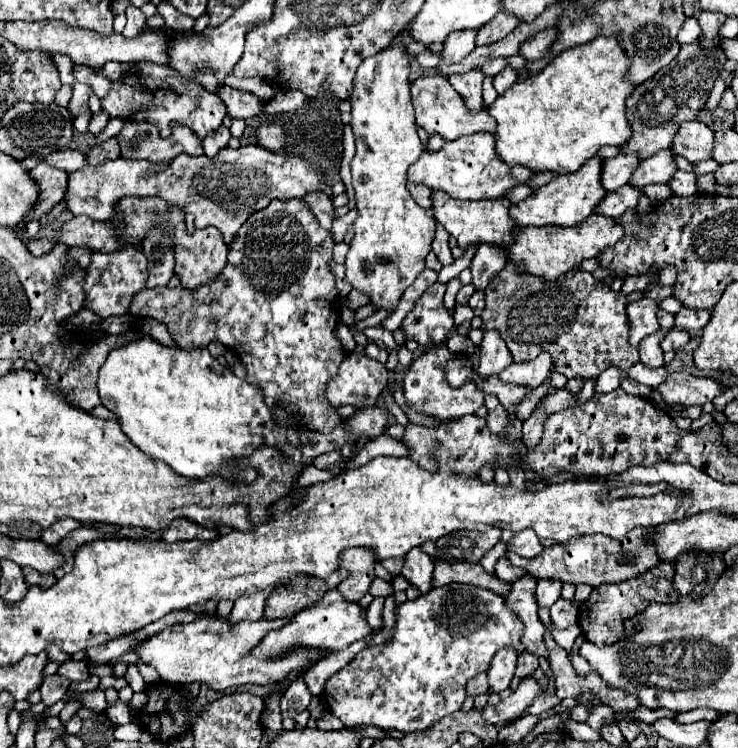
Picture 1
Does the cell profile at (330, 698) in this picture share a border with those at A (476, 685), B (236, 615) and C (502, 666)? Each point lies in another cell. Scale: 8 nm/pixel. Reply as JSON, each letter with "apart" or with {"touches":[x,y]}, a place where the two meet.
{"A":{"touches":[471,679]},"B":"apart","C":{"touches":[499,650]}}

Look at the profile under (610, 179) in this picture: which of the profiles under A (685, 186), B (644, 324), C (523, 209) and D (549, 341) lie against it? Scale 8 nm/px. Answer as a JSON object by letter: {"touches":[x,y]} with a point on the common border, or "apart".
{"A":"apart","B":"apart","C":{"touches":[601,176]},"D":"apart"}

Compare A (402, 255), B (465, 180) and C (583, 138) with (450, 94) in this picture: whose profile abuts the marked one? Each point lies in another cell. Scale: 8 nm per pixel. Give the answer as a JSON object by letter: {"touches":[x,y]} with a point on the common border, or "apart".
{"A":{"touches":[412,105]},"B":{"touches":[470,134]},"C":{"touches":[493,119]}}

